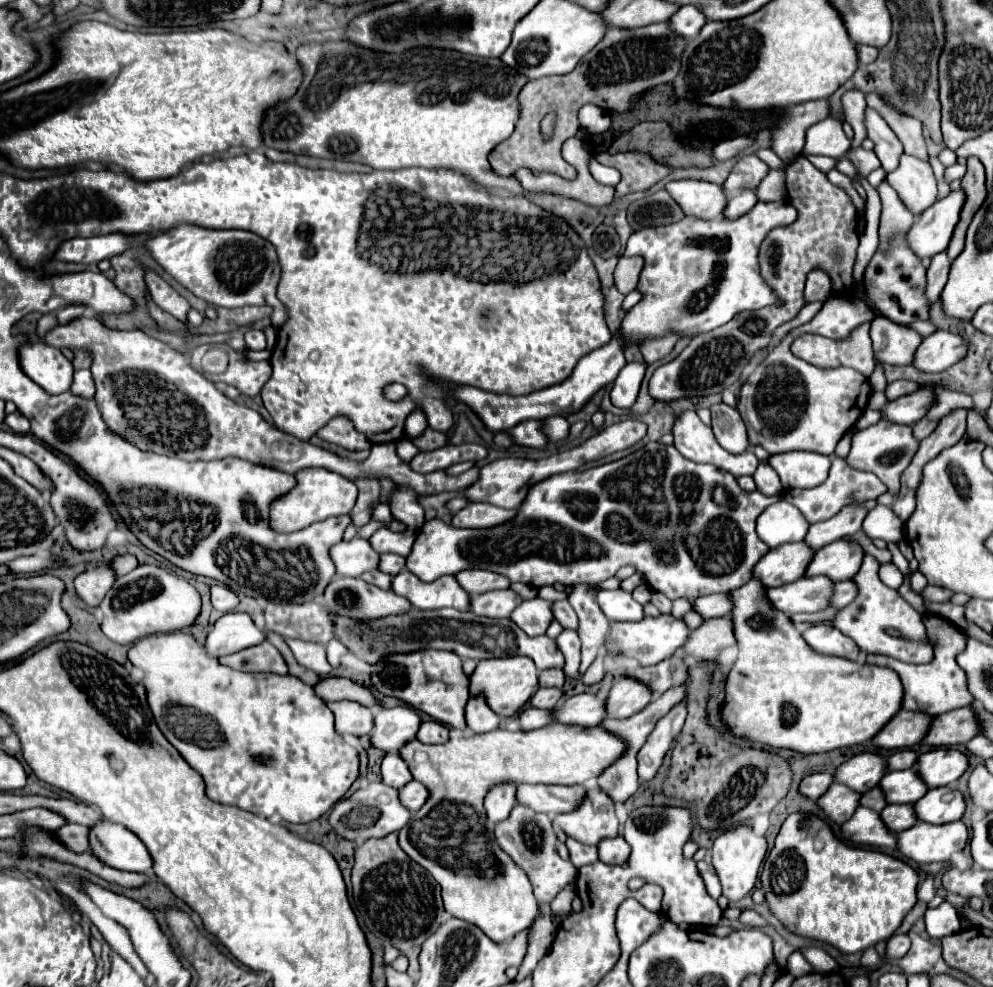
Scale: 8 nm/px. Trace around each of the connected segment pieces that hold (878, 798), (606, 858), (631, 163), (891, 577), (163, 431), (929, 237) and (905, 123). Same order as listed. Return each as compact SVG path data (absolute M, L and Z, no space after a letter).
M880 786L872 788L868 794L862 796L862 806L868 806L868 808L872 808L872 810L876 810L876 812L880 812L886 804L888 804L888 802L886 802L884 792L882 792Z
M622 836L606 838L598 844L598 858L606 864L626 864L630 856L630 846Z
M602 152L596 156L596 160L604 166L618 168L622 172L622 180L616 186L616 198L622 198L630 192L642 192L660 182L664 176L672 172L670 166L656 162L650 154L646 152Z
M886 562L886 564L880 564L880 580L886 586L898 590L902 586L902 582L904 582L904 576L902 576L902 572L892 562Z
M78 318L68 324L58 324L54 326L44 340L50 346L56 348L84 348L94 354L92 362L92 378L96 384L96 402L98 408L104 416L104 422L110 424L110 430L122 436L124 440L130 440L136 444L140 450L156 452L156 454L166 454L166 456L176 456L182 460L220 460L226 456L238 456L244 460L252 460L254 464L262 464L286 474L296 474L302 468L326 468L330 472L338 472L340 476L346 476L348 480L356 478L390 478L396 484L408 484L412 486L418 494L440 494L448 490L464 490L474 480L478 480L478 466L466 470L460 476L446 476L446 472L430 472L430 474L418 474L414 472L408 464L404 464L398 454L394 444L374 444L372 452L366 460L348 460L342 458L334 452L328 452L320 446L314 446L310 442L298 440L296 436L290 436L282 430L278 430L274 424L266 422L256 410L236 404L228 396L224 396L210 380L206 380L200 372L196 372L190 364L188 358L168 346L166 342L148 336L142 330L110 330L106 328L98 318Z
M960 188L938 200L932 208L924 210L922 216L918 216L918 222L908 232L908 244L916 256L932 258L934 254L946 250L954 226L960 220L960 210L964 202L966 194Z
M868 93L865 95L865 99L868 100L868 106L872 110L878 110L882 114L882 118L888 122L888 126L894 130L898 140L904 144L906 154L918 156L920 160L928 162L928 148L926 148L926 140L922 134L922 124L918 124L918 120L914 120L914 118L894 114L894 110L890 110L886 104L882 104L882 100L877 94Z

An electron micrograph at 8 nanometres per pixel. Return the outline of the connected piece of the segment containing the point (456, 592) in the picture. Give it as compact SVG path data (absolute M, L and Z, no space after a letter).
M404 570L392 578L392 590L398 596L410 600L410 604L420 610L438 610L438 608L468 610L470 606L468 594L456 582L454 576L442 576L426 584L412 572Z

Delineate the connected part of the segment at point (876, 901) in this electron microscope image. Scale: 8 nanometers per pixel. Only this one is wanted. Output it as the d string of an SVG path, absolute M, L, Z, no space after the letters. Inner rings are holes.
M794 812L784 820L776 836L776 844L764 860L760 884L772 914L788 930L808 938L824 940L846 954L876 946L878 942L890 938L918 900L918 872L912 866L888 854L842 842L832 832L828 820L806 812Z

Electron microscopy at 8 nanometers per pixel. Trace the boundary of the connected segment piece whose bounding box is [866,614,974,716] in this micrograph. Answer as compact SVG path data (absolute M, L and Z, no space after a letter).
M926 614L924 616L924 624L926 624L926 632L928 638L934 642L934 660L930 664L906 664L900 662L896 658L888 658L888 656L878 656L878 654L870 654L866 658L868 664L876 664L876 666L888 666L894 672L898 672L902 684L904 684L904 708L906 710L916 710L916 712L928 712L932 716L940 716L942 712L950 712L954 708L960 706L970 706L974 702L972 694L968 692L968 680L966 680L966 672L956 664L956 654L960 650L964 650L964 636L958 628L954 628L948 620L934 616L934 614Z

